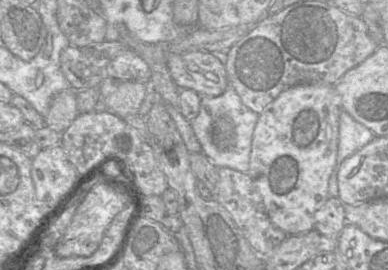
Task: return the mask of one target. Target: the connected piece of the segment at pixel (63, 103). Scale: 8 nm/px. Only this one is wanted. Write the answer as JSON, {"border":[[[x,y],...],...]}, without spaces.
{"border":[[[69,88],[54,96],[49,111],[44,117],[47,127],[56,132],[64,133],[72,124],[78,116],[76,92]]]}

